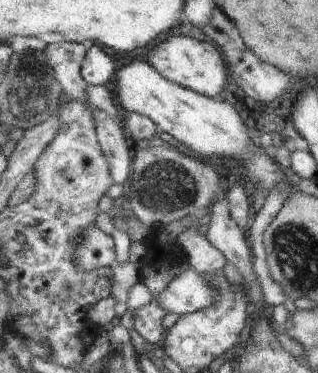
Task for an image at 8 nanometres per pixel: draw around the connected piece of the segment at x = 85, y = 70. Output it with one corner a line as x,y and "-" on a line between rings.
93,45
88,49
81,70
82,78
88,85
111,87
117,71
114,61
102,51
99,45

